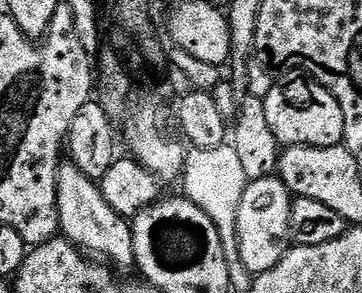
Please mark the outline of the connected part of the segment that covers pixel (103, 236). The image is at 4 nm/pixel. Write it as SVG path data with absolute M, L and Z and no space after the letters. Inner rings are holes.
M64 162L60 165L56 189L58 190L58 218L63 239L75 244L85 254L103 258L105 261L113 260L113 262L108 261L113 265L133 263L132 225L125 217L110 210L110 202L106 202L106 198L100 193L97 181L82 174L78 166ZM100 256L105 256L105 258Z

